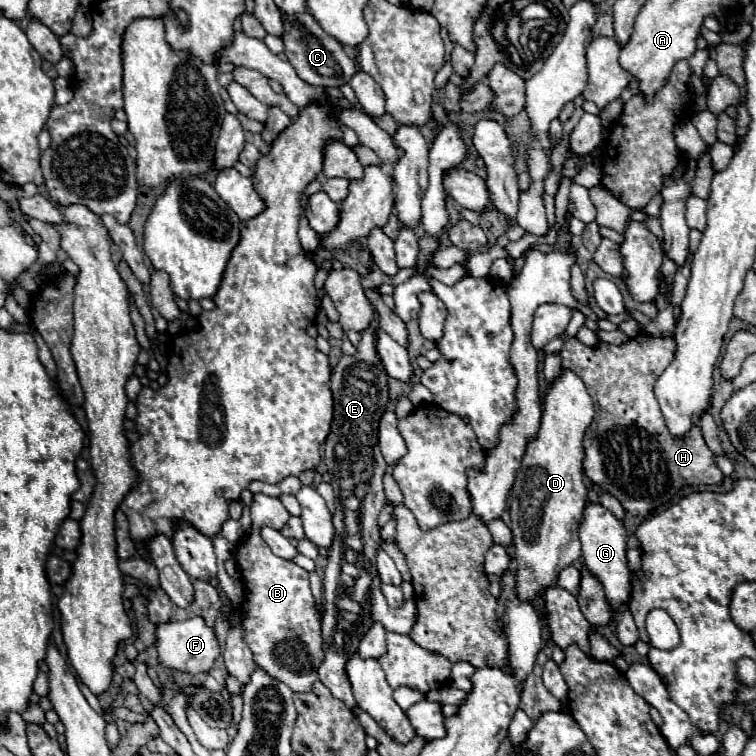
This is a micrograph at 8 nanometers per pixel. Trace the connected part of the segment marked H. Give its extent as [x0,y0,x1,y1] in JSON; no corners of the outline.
[560,333,724,517]

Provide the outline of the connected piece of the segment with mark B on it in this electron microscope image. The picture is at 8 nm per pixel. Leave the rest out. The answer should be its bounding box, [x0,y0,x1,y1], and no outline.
[236,493,324,693]

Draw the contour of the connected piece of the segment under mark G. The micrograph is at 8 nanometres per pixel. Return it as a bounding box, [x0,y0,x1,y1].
[580,505,630,613]

